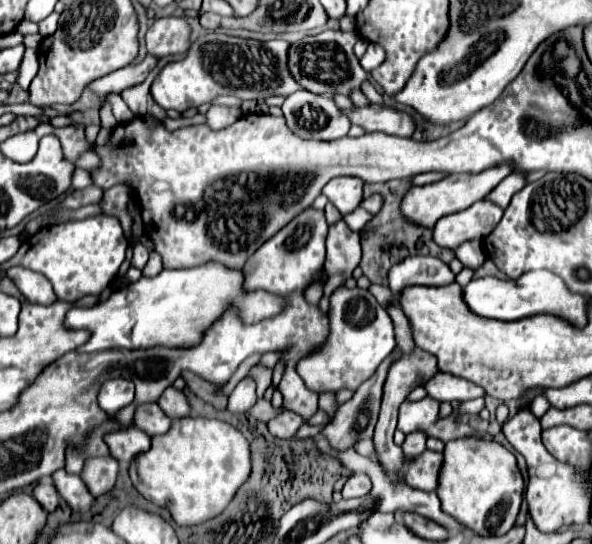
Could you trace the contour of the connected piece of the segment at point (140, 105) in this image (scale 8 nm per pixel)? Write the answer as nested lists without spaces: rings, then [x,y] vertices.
[[[186,53],[179,56],[166,56],[159,60],[157,66],[150,72],[147,79],[134,87],[125,89],[122,93],[122,99],[128,105],[134,115],[144,116],[147,113],[147,98],[150,91],[151,84],[155,76],[160,72],[161,68],[169,62],[174,62],[184,58]]]

